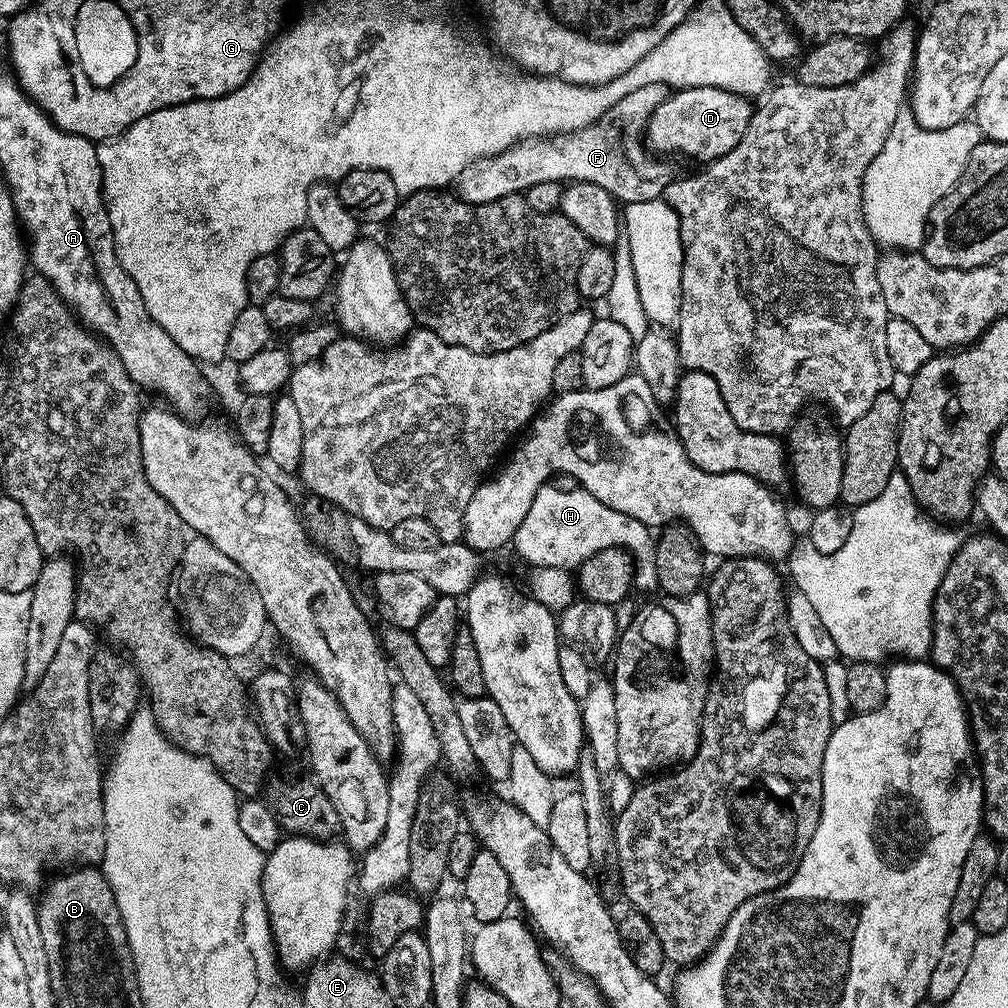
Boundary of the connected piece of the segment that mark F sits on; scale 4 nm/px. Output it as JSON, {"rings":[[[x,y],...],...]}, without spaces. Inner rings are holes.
{"rings":[[[651,84],[641,86],[639,90],[633,90],[626,94],[622,102],[610,106],[602,118],[595,120],[590,126],[579,128],[577,132],[561,132],[554,136],[542,136],[535,140],[520,140],[514,146],[502,150],[493,156],[483,156],[481,160],[475,160],[470,166],[466,166],[459,177],[454,181],[455,195],[466,201],[467,204],[485,204],[494,202],[503,196],[515,196],[527,194],[530,186],[538,186],[538,182],[594,182],[602,186],[621,205],[659,197],[663,193],[665,181],[652,176],[648,184],[644,181],[644,168],[640,165],[640,144],[642,148],[642,130],[647,129],[648,120],[658,110],[658,106],[670,95],[670,88],[666,84]]]}

